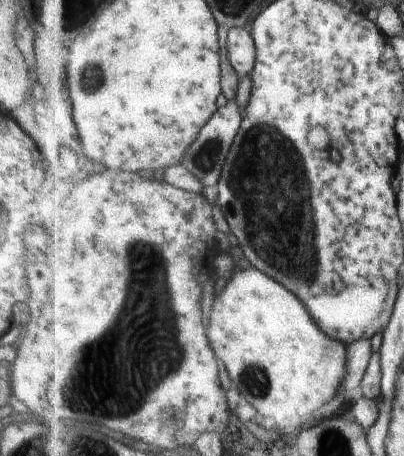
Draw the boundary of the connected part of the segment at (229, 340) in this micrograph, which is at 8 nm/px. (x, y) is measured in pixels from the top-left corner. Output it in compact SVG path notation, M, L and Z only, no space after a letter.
M250 266L247 269L241 270L236 268L233 276L230 277L224 293L220 293L220 297L216 297L216 305L212 307L212 325L210 325L210 337L212 341L212 347L216 350L216 355L221 359L223 366L229 370L230 377L233 383L233 387L237 389L241 396L246 397L254 407L259 411L262 417L271 417L278 425L278 431L291 432L293 434L301 433L303 431L302 425L312 421L316 418L316 413L320 412L320 409L324 408L324 405L328 405L330 401L338 396L340 387L346 379L346 373L348 371L348 346L342 341L338 341L333 337L330 337L318 323L316 323L315 317L312 317L310 311L308 311L307 305L304 305L300 298L292 293L291 289L288 289L286 285L282 285L279 281L276 281L273 277L268 277L266 273L256 269L254 266Z

